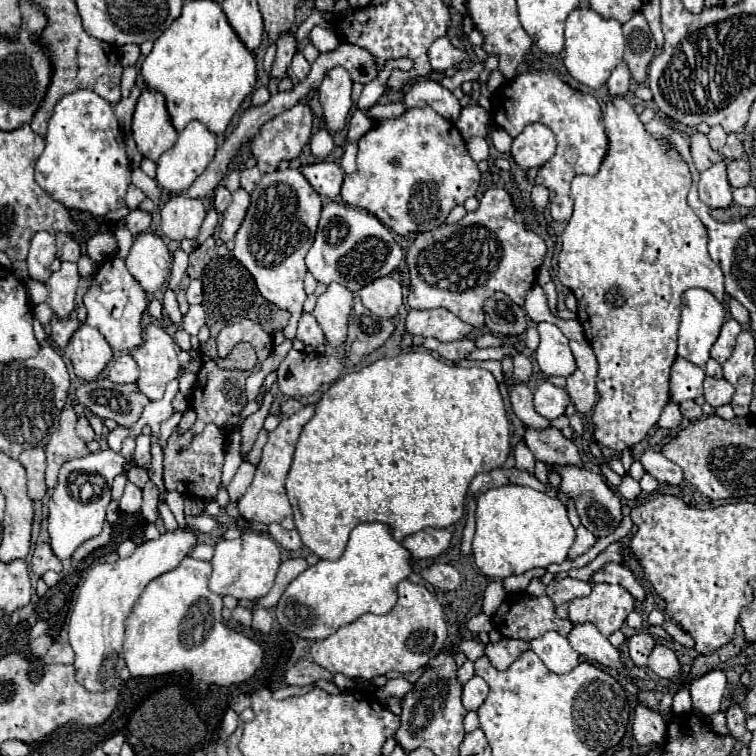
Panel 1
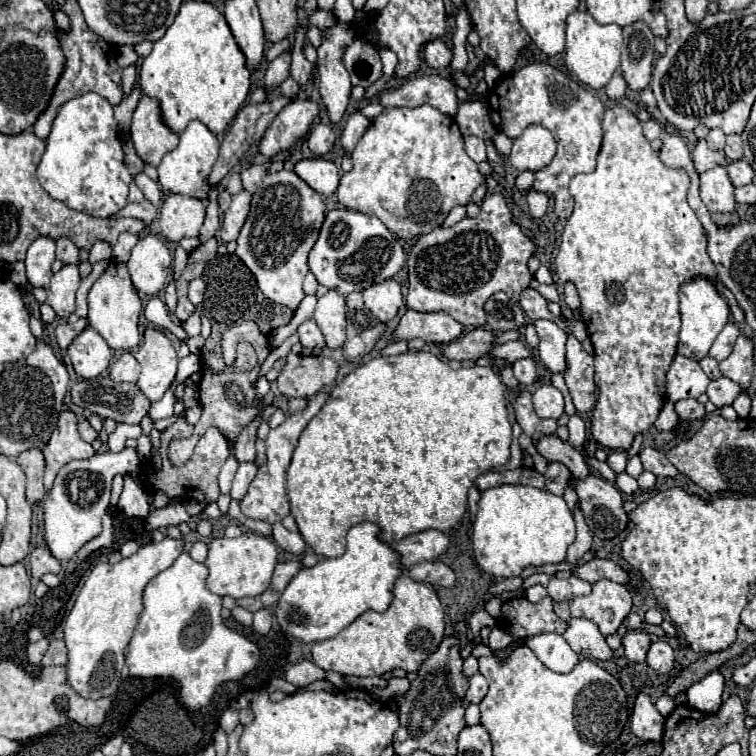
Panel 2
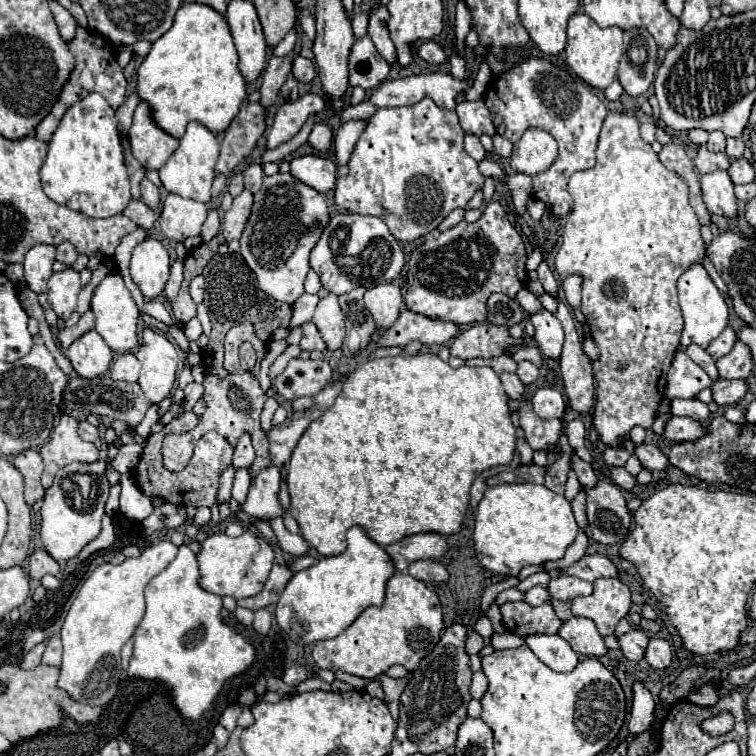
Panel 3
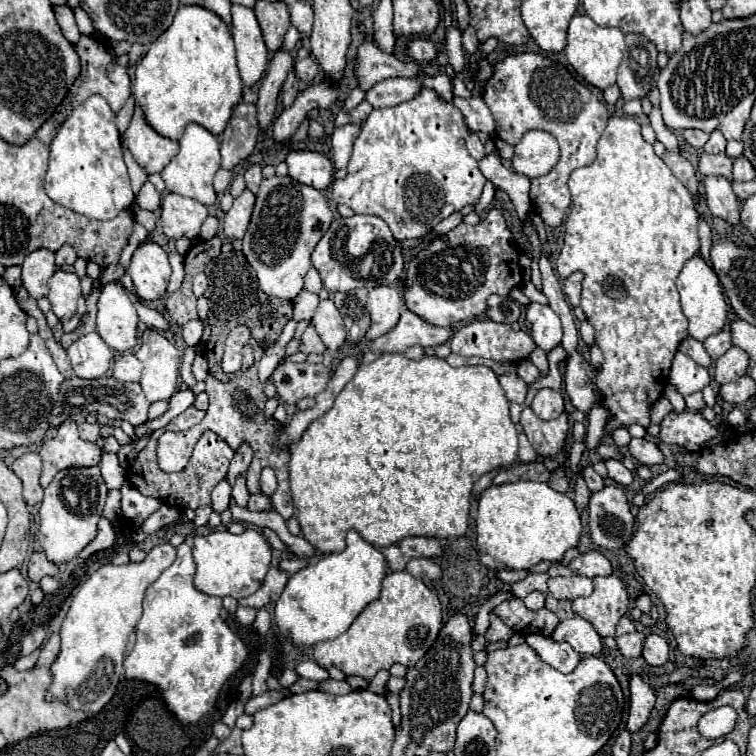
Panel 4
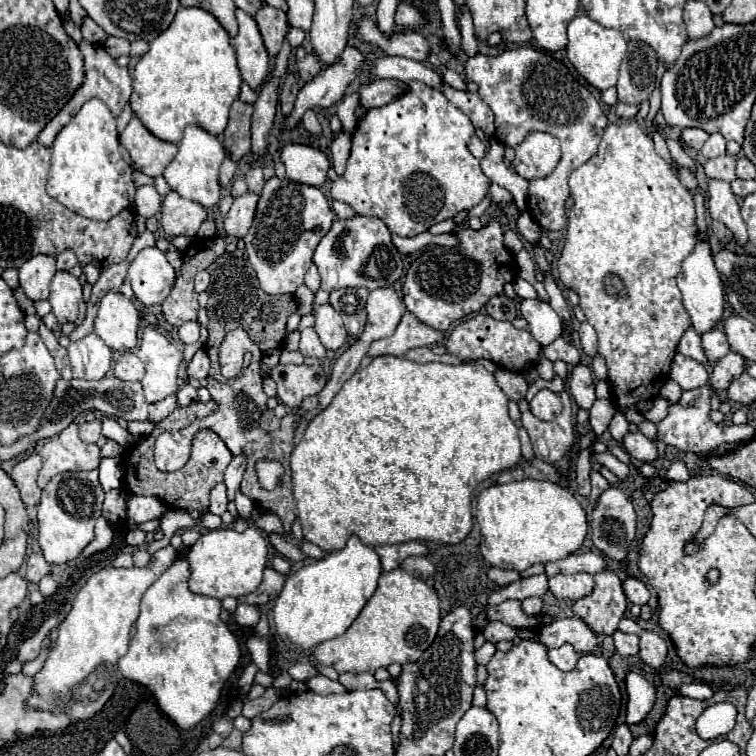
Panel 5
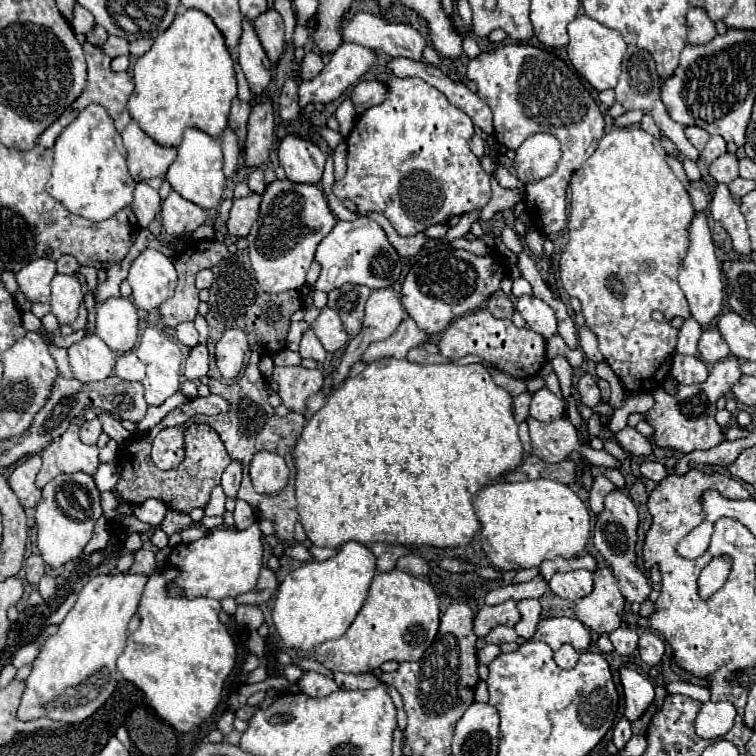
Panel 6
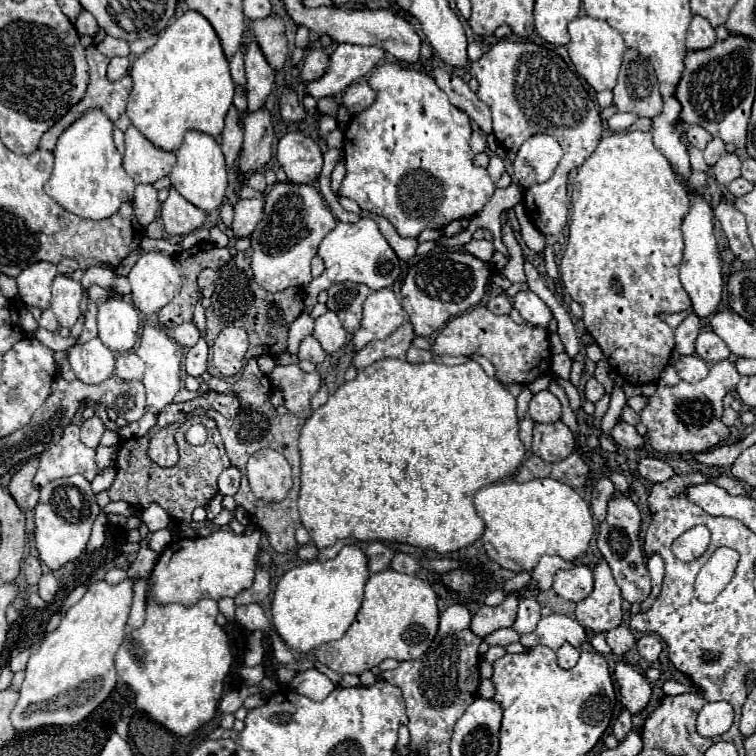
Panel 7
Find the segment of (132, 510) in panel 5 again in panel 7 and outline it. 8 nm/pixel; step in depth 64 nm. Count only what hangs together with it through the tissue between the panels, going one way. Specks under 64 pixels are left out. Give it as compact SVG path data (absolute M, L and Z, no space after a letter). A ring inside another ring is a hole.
M150 504L146 510L142 510L142 520L144 520L146 526L150 528L150 532L168 528L168 524L170 524L170 516L168 516L166 510L160 508L158 504Z

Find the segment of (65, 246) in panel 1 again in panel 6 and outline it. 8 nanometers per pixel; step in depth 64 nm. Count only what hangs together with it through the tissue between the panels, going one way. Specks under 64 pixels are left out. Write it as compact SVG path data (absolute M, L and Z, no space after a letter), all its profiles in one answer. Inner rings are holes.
M62 256L60 260L58 260L58 272L60 274L74 274L76 270L80 268L80 264L76 262L76 258L74 256Z

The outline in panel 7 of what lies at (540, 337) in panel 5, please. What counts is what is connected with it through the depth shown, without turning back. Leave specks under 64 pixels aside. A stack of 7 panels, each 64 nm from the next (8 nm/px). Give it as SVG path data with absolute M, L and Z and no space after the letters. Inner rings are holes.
M520 290L514 296L514 308L522 314L522 318L532 326L548 326L552 312L550 308L532 292L532 290Z

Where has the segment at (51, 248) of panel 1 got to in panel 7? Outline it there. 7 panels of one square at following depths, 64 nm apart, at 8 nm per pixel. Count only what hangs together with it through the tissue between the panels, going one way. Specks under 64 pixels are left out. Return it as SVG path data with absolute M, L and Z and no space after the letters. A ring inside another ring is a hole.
M36 262L22 270L16 282L24 304L46 310L50 306L50 284L56 274L58 270L50 262Z

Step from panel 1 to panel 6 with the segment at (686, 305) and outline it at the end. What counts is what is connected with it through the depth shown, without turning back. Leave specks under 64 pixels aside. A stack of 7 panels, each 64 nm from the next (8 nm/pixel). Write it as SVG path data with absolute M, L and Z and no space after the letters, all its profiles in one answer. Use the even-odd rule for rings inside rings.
M706 212L696 214L690 224L688 224L688 234L690 234L690 246L688 254L680 266L680 288L686 294L686 300L690 304L690 312L696 318L700 326L708 326L722 310L722 298L724 298L724 284L722 284L722 270L720 262L716 258L716 246L712 242L710 226L708 226L708 216Z

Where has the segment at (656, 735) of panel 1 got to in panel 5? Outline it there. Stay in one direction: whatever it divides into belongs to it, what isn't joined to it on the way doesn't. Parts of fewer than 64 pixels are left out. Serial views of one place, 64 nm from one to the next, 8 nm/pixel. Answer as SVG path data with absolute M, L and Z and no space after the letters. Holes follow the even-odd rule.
M628 672L626 674L626 694L628 694L628 708L626 708L626 724L638 724L654 706L654 686L640 674Z

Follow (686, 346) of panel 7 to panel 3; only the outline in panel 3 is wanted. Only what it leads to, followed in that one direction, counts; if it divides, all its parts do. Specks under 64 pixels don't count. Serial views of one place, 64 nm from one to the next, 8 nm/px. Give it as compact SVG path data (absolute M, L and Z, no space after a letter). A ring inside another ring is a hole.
M690 344L688 348L686 348L686 354L698 364L698 366L702 366L706 372L708 372L708 376L712 378L712 380L718 380L718 370L716 370L716 362L708 356L708 352L704 350L704 348L700 348L700 346L694 346L694 344Z

